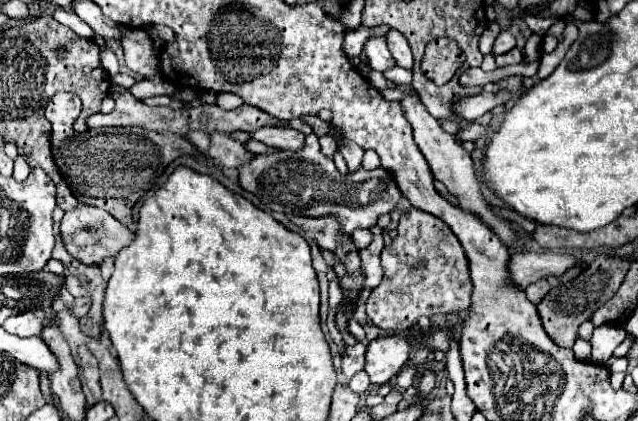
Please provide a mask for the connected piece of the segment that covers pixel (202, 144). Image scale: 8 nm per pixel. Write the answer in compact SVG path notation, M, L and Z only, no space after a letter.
M197 131L197 133L189 133L187 139L201 151L201 153L207 153L209 151L209 143L211 143L211 137L203 131Z

